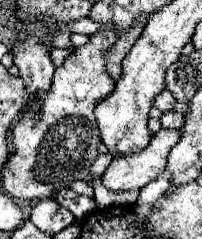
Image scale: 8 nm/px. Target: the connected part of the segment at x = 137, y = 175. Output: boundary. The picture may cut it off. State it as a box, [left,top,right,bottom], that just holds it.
[101,128,183,190]

